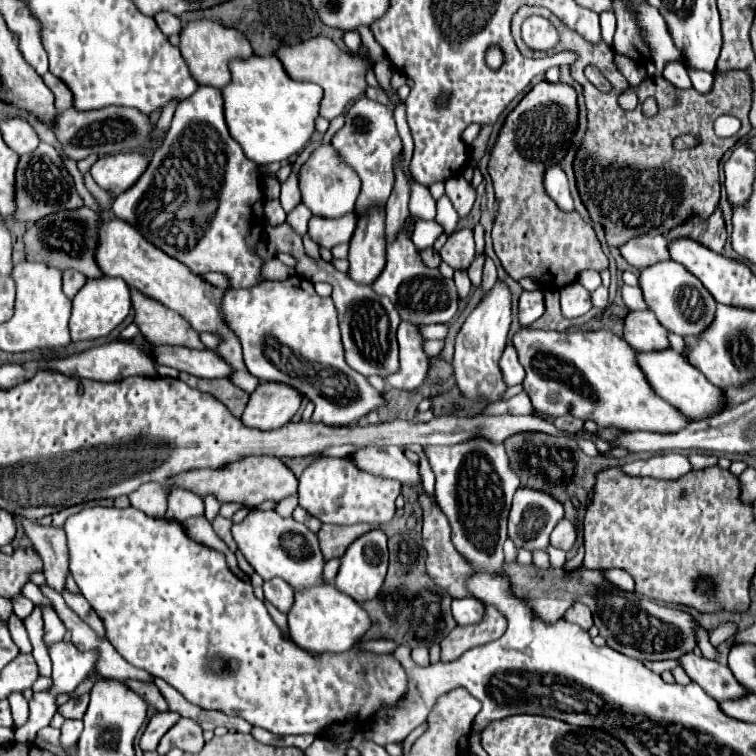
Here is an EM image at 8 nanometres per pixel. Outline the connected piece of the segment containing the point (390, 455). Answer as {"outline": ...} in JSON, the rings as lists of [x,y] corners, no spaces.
{"outline":[[[368,446],[352,454],[352,458],[356,460],[358,468],[382,478],[394,478],[402,486],[416,488],[422,484],[420,464],[408,460],[404,456],[404,450],[398,446],[384,446],[384,448]]]}

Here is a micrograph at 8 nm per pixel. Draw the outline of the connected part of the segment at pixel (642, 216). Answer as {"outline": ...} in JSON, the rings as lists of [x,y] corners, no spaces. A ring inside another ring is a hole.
{"outline":[[[524,6],[512,18],[512,36],[516,40],[518,50],[524,56],[532,56],[534,50],[530,50],[522,42],[520,24],[524,18],[532,14],[548,18],[560,34],[556,48],[548,54],[560,50],[574,50],[580,54],[580,58],[571,64],[570,69],[572,78],[584,86],[586,108],[588,108],[588,132],[582,148],[576,152],[574,172],[580,198],[588,208],[590,218],[604,226],[608,246],[620,248],[630,238],[650,232],[666,234],[668,230],[684,224],[692,216],[700,216],[702,220],[706,220],[718,208],[720,200],[720,182],[718,182],[720,158],[752,130],[748,120],[752,104],[750,76],[744,70],[714,74],[714,88],[708,94],[698,94],[694,88],[678,90],[676,86],[668,84],[668,80],[664,80],[662,76],[646,78],[642,84],[634,86],[634,92],[638,96],[638,106],[634,110],[622,110],[618,104],[618,96],[626,88],[630,88],[630,84],[626,82],[626,78],[620,74],[620,70],[612,60],[614,58],[612,46],[608,46],[606,42],[588,44],[582,36],[578,36],[574,30],[562,24],[550,10],[540,6]],[[590,64],[596,66],[610,80],[610,84],[614,86],[610,94],[600,92],[584,76],[584,68]],[[648,96],[654,96],[658,100],[658,114],[652,118],[646,118],[640,108],[640,104]],[[722,114],[736,116],[742,122],[738,134],[730,138],[720,138],[714,134],[712,124]],[[682,134],[698,136],[698,144],[694,148],[674,150],[672,136],[682,136]]]}

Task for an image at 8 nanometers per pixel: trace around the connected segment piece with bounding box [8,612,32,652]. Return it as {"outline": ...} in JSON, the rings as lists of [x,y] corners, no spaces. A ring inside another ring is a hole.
{"outline":[[[12,612],[10,618],[8,618],[8,628],[10,628],[10,634],[12,634],[12,640],[16,642],[16,646],[20,648],[20,652],[30,652],[32,646],[30,646],[30,640],[28,640],[28,634],[26,634],[26,628],[22,624],[22,620]]]}

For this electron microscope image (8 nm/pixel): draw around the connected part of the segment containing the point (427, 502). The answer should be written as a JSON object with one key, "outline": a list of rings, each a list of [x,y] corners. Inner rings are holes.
{"outline":[[[420,494],[420,504],[424,508],[424,530],[422,530],[422,536],[424,536],[424,548],[428,552],[428,574],[430,578],[440,586],[444,588],[452,598],[464,598],[464,596],[470,596],[470,592],[466,590],[464,586],[464,580],[466,576],[470,574],[470,566],[466,564],[466,560],[454,550],[452,542],[450,542],[450,524],[448,520],[444,518],[444,514],[440,512],[440,508],[436,506],[436,502],[432,502],[426,494]]]}

